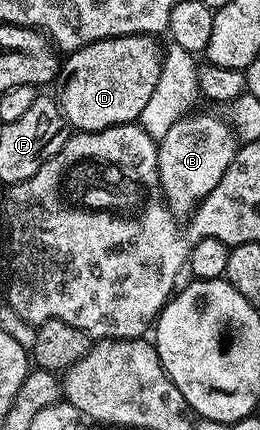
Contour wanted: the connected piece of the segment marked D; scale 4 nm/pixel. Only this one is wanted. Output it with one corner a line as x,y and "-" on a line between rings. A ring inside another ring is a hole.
110,36
77,49
60,63
53,99
76,133
138,121
160,77
161,48
154,42
148,36

